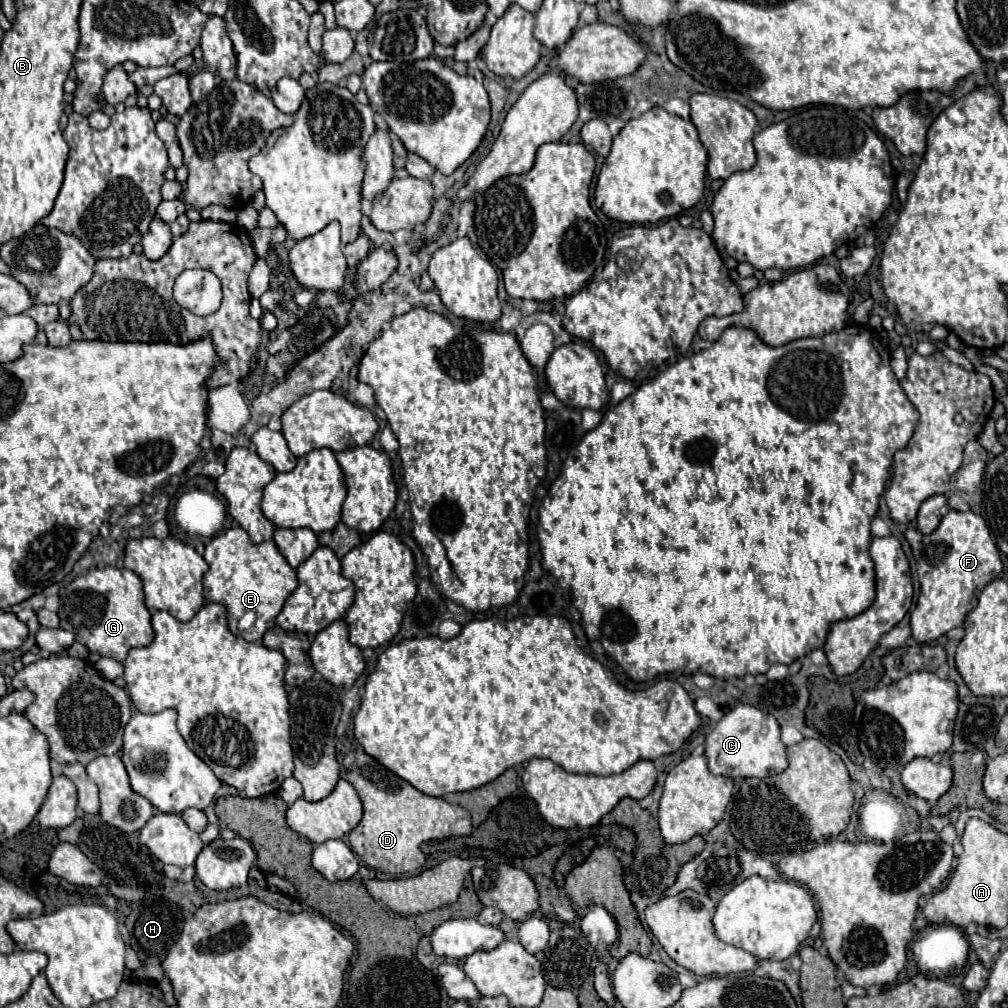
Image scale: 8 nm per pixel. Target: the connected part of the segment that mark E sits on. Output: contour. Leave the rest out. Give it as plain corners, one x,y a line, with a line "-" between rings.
241,527
227,529
215,535
205,547
203,557
209,565
209,571
203,575
205,597
227,607
229,629
233,635
247,641
261,641
265,631
275,625
287,597
299,585
295,569
317,547
317,535
311,529
275,529
273,539
263,543
251,543
247,531

